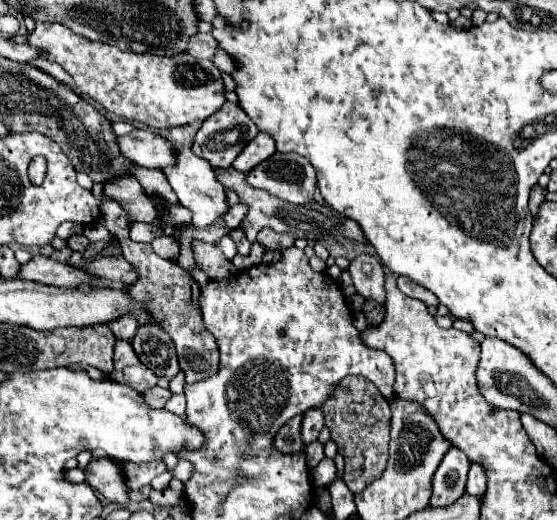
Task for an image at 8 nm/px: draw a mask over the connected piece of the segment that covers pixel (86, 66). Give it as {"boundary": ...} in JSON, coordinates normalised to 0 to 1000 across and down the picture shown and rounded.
{"boundary":[[[65,42],[65,58],[50,69],[47,85],[72,92],[75,112],[108,123],[147,181],[230,235],[251,235],[269,246],[330,242],[370,231],[406,196],[395,135],[377,115],[345,115],[334,100],[316,108],[223,100],[208,88],[140,69],[111,46],[86,42]]]}

